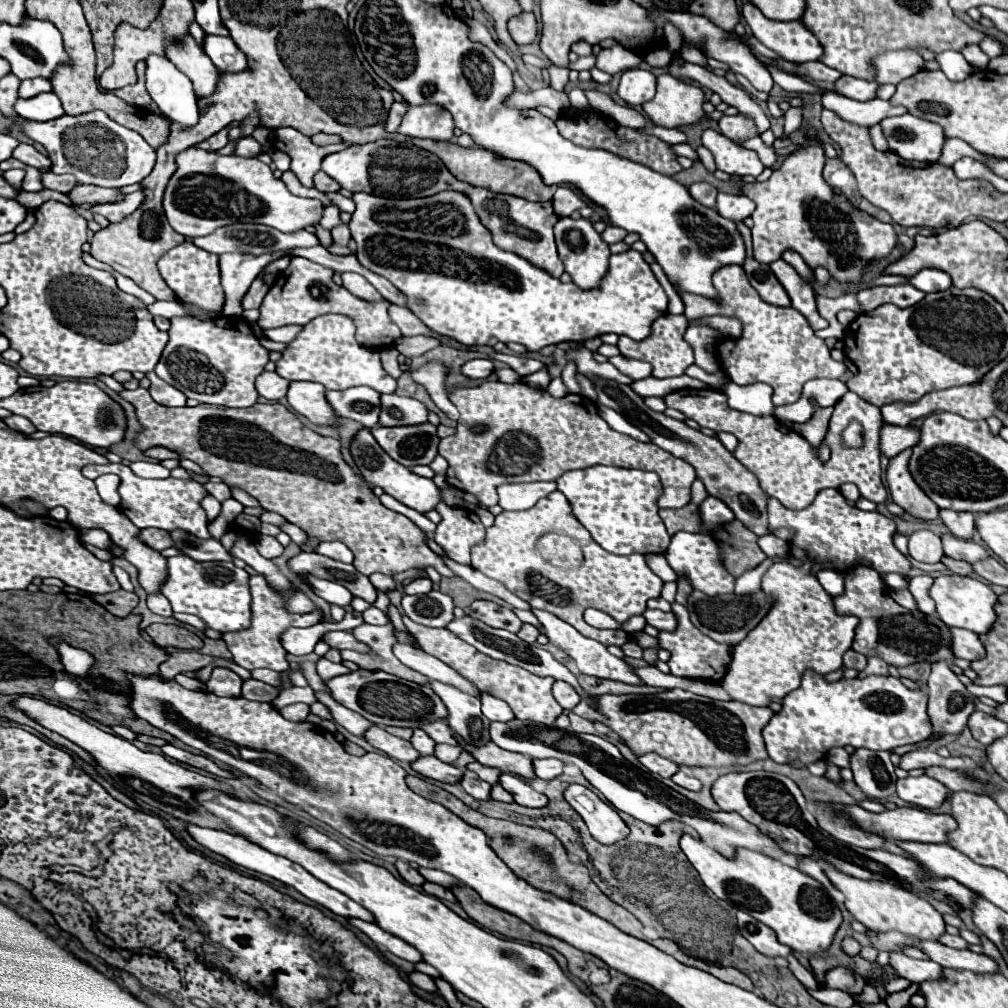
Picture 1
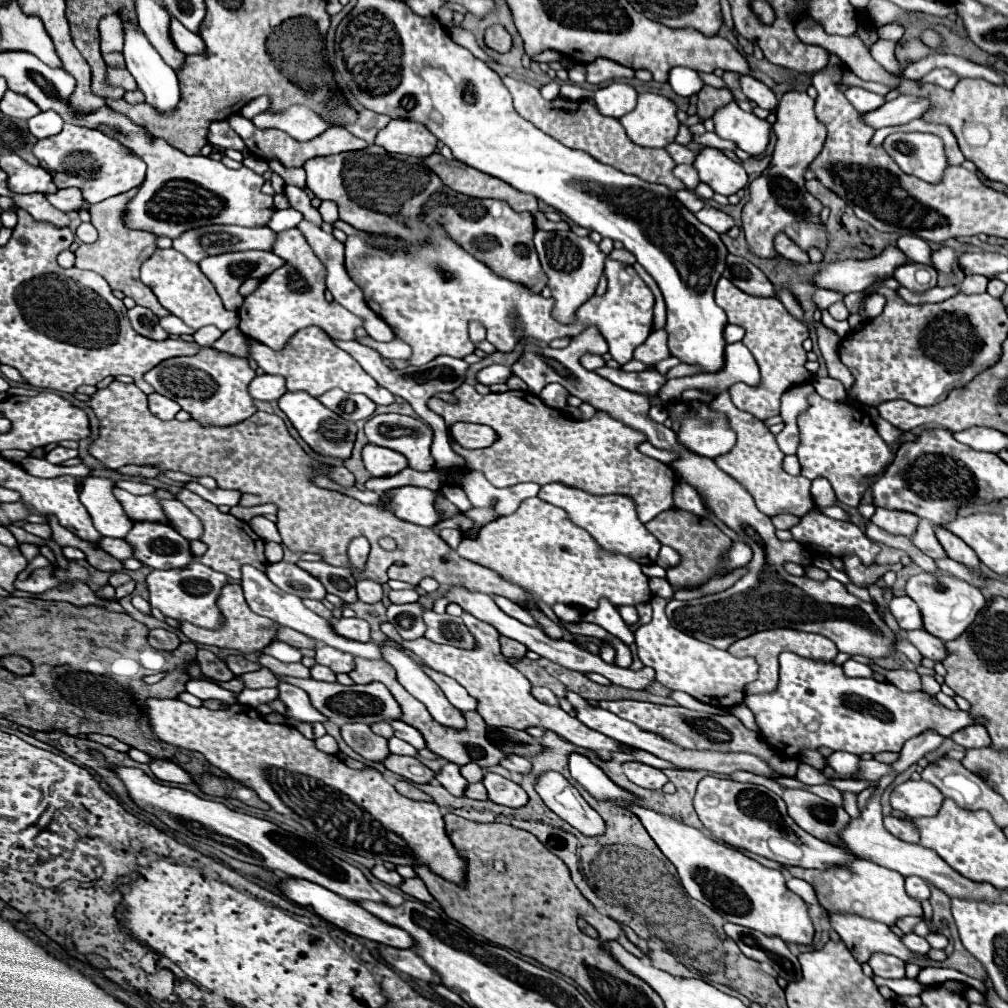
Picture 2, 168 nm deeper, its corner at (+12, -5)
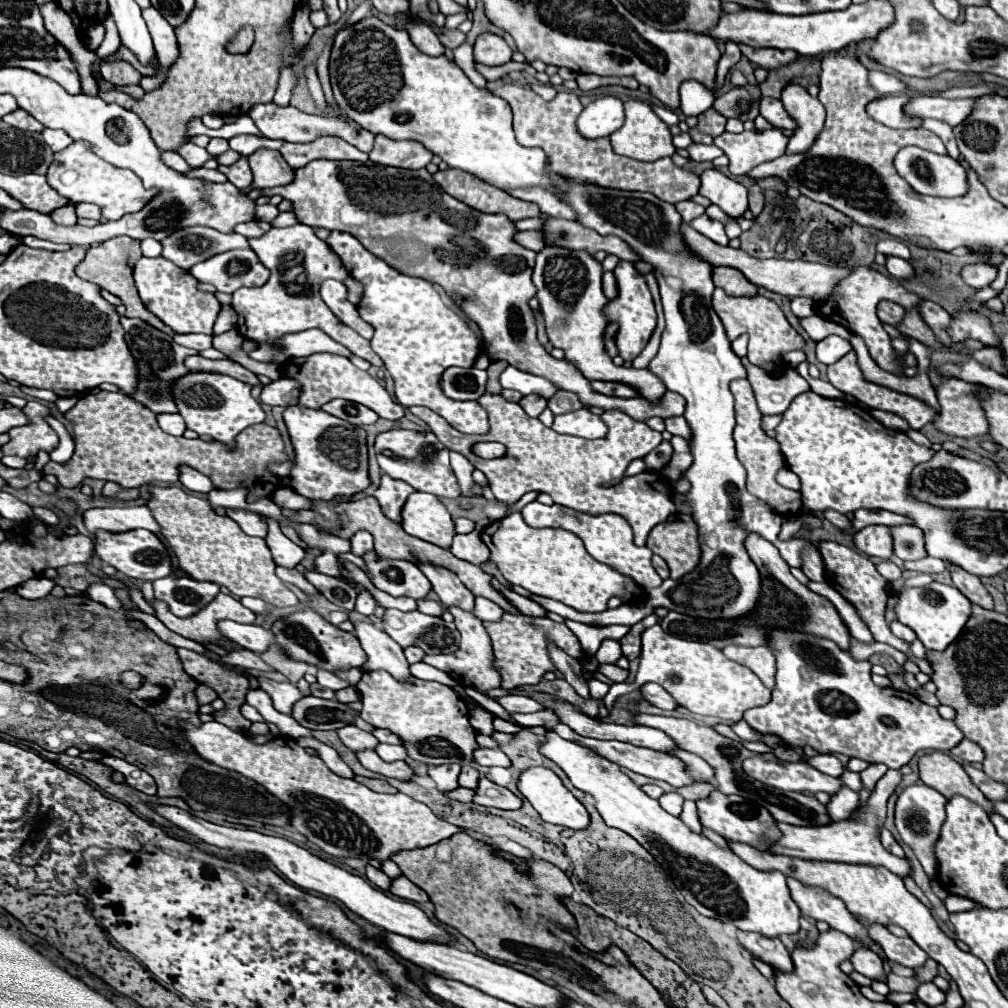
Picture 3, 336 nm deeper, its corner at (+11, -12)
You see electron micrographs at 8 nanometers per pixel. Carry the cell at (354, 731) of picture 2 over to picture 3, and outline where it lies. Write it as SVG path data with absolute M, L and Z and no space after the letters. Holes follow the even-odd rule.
M354 724L340 728L340 730L338 730L338 736L340 736L340 740L344 742L344 746L348 746L348 748L354 750L354 752L366 750L366 748L376 748L376 744L378 744L378 740L376 740L370 732L358 730Z

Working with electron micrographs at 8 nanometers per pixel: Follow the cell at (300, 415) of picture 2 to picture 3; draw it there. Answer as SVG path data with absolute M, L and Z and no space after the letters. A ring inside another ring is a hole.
M288 406L284 410L284 422L294 446L294 466L290 470L290 488L308 498L312 502L312 508L316 514L320 514L320 518L314 522L314 526L320 532L330 534L332 530L340 530L346 522L346 514L340 508L342 502L352 500L354 494L358 492L366 492L368 486L372 484L368 478L368 448L366 448L366 432L360 426L352 426L336 416L326 414L324 410L312 410L312 408L304 408L304 406Z

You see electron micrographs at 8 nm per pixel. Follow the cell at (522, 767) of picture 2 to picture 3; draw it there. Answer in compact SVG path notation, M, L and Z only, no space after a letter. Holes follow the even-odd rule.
M478 748L474 758L476 758L476 764L480 766L502 766L502 768L510 766L508 756L498 748Z

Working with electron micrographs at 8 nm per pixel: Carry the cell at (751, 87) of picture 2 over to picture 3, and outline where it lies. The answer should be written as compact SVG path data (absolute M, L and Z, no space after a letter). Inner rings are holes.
M762 98L760 102L760 114L774 126L774 128L782 128L782 130L796 130L798 124L794 118L788 116L788 112L784 110L780 100L774 98Z

